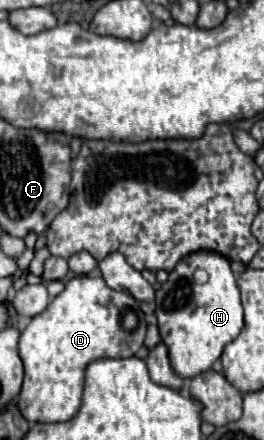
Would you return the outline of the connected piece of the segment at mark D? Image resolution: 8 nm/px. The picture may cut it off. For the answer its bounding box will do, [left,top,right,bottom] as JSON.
[16,275,144,423]

